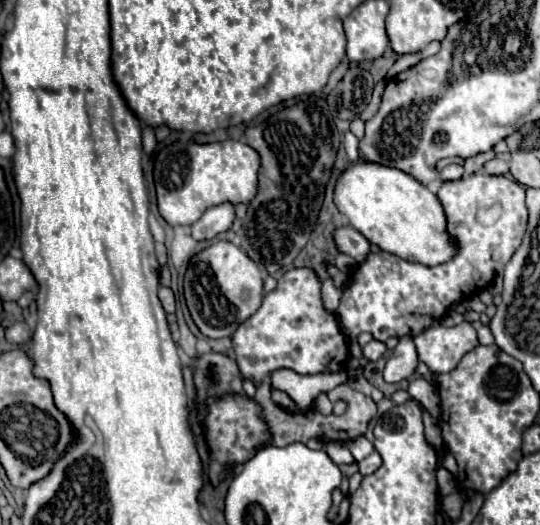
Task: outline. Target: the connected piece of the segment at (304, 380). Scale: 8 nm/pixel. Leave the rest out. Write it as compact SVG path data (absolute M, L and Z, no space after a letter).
M279 369L271 375L273 389L279 389L287 393L293 403L305 411L311 409L315 399L321 393L329 393L337 385L343 385L347 381L347 373L317 373L317 375L299 375L291 369Z

